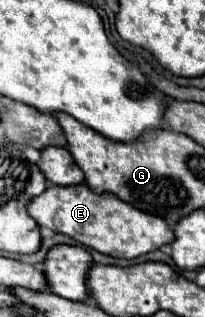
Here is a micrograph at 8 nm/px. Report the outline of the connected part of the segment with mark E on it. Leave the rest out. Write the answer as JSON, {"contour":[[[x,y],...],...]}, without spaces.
{"contour":[[[85,183],[75,187],[51,185],[45,193],[35,197],[35,201],[31,201],[29,213],[41,227],[69,235],[81,245],[117,259],[137,259],[139,255],[155,251],[175,239],[173,229],[161,217],[143,213],[115,195],[97,195]]]}

